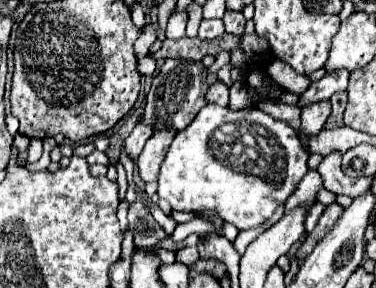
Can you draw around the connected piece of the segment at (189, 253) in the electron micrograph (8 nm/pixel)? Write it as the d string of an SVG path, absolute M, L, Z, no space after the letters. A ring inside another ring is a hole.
M184 247L176 252L176 261L191 266L200 258L197 247Z

